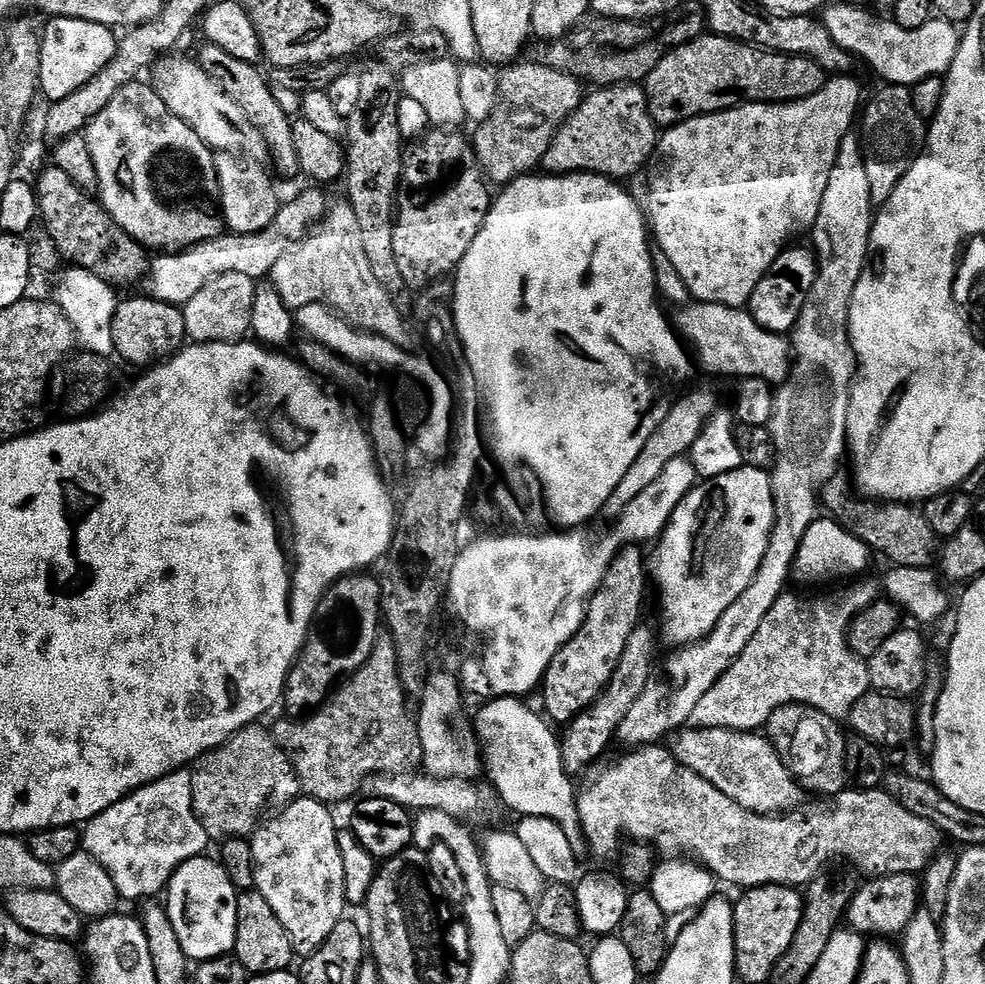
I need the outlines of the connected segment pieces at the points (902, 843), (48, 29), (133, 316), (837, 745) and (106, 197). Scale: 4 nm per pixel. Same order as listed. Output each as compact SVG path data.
M637 747L624 753L621 760L614 761L578 796L577 810L587 840L587 851L600 860L614 855L616 851L619 853L620 839L628 835L632 842L651 846L657 853L660 851L664 855L661 857L687 858L708 869L717 881L724 883L725 880L728 884L737 884L740 890L747 890L764 884L805 886L823 870L824 864L836 859L849 860L864 878L920 874L935 861L932 859L940 848L942 833L926 822L926 818L910 814L910 810L884 790L844 792L825 812L805 807L779 816L760 816L738 806L738 802L726 798L722 790L694 774L694 770L679 764L667 747Z
M54 16L47 21L48 25L43 25L42 35L40 38L40 87L39 91L42 93L42 96L45 96L48 102L53 102L56 100L64 99L70 97L70 94L74 94L76 90L82 89L86 86L88 82L94 78L95 75L98 75L102 70L106 69L106 66L110 61L115 58L115 52L118 43L118 36L113 29L108 28L104 24L99 24L98 22L86 22L82 18L66 18L65 16Z
M147 298L148 300L128 300L117 303L112 327L114 352L126 362L141 368L148 368L157 362L175 356L185 347L188 331L184 321L184 313L175 304L167 304L164 300Z
M787 704L774 710L766 725L766 736L776 747L780 761L788 767L789 774L797 781L809 780L814 787L824 788L828 780L845 771L846 732L836 724L839 723L833 717L816 708L807 708L805 704Z
M143 82L132 84L118 89L114 98L110 99L109 104L91 122L89 122L83 137L89 144L90 157L94 160L94 167L97 170L97 182L99 184L98 199L103 204L106 211L118 222L118 226L126 235L132 237L139 244L144 245L145 249L160 248L156 250L183 250L193 248L195 244L201 244L207 240L212 240L215 236L221 235L225 231L226 225L220 206L220 183L216 173L217 153L209 148L207 142L198 138L198 134L182 118L178 118L162 102L159 91L151 83Z

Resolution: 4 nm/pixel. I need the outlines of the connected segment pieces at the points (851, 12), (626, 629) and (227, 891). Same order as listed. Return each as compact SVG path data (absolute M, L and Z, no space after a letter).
M847 2L831 4L822 12L822 23L830 38L853 57L860 59L861 56L884 79L885 85L913 86L922 83L927 76L943 78L948 75L962 35L961 29L951 20L933 18L918 30L902 30L891 18L875 20L867 7L855 8Z
M639 547L621 548L614 562L606 570L604 581L588 604L588 613L574 638L558 650L554 662L546 670L542 681L544 708L549 721L557 720L561 726L572 723L591 706L604 689L612 683L618 658L630 642L630 634L641 623L640 611L644 608L644 576L646 580L646 556Z
M207 855L195 856L177 866L166 889L166 907L174 934L178 934L185 957L192 962L229 955L236 946L238 889L232 885L230 874L226 874L219 859L208 859Z

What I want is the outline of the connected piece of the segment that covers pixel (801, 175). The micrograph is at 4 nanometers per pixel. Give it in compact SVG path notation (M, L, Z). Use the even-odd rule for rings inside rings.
M836 74L831 77L822 86L822 90L818 90L818 94L814 94L810 98L805 100L795 100L789 104L739 104L737 108L728 108L725 112L715 112L714 114L706 114L705 116L699 116L698 118L690 118L686 122L681 124L676 124L674 127L667 129L659 137L659 143L656 146L656 151L654 155L654 165L656 164L656 169L652 172L652 205L646 208L646 220L650 225L651 235L654 237L654 244L657 249L660 248L664 251L664 256L668 259L668 264L673 268L674 271L680 275L680 280L682 283L688 287L688 292L693 297L693 301L699 303L720 303L722 306L730 306L734 308L744 308L747 305L748 299L754 294L754 290L758 286L758 282L763 280L765 274L771 269L775 264L775 260L779 258L780 253L789 247L790 241L788 239L791 236L796 236L799 232L807 233L816 224L816 219L818 218L818 210L822 206L822 194L826 194L826 182L830 182L830 170L834 170L834 162L838 158L840 153L840 147L844 145L845 140L849 139L850 133L848 132L852 128L852 123L857 123L858 113L862 108L862 100L860 104L860 84L856 80L851 80L853 77L848 74Z

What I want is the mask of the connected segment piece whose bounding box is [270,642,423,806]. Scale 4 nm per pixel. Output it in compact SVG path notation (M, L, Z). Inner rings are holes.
M378 642L375 650L382 650L382 657L377 659L373 656L365 664L356 671L353 676L348 677L333 691L332 695L311 713L307 718L297 719L295 722L289 722L287 719L280 720L276 725L271 725L270 731L272 737L276 739L276 744L280 749L288 755L288 761L292 763L292 769L296 771L296 777L300 783L301 793L305 797L318 800L322 804L329 806L336 806L339 800L348 800L355 792L359 793L364 787L364 781L369 780L371 776L378 776L381 774L404 774L409 770L416 770L421 767L421 760L423 758L422 742L419 741L419 730L417 728L417 721L414 719L413 713L408 713L409 699L406 697L404 687L400 681L400 668L397 666L397 654L391 642Z

